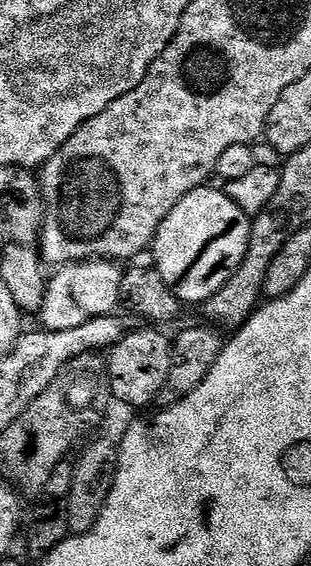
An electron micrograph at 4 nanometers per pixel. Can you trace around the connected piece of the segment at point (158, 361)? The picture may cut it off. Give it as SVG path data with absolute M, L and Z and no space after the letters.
M156 328L125 333L121 341L113 347L107 361L107 376L110 380L111 397L136 408L144 408L161 395L166 385L171 366L173 347L171 339Z

